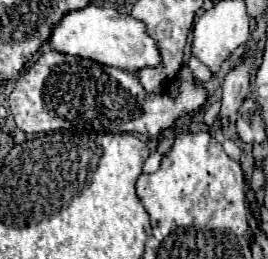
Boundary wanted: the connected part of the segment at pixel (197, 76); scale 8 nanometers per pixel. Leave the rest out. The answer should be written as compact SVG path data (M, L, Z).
M194 56L188 60L188 68L192 70L192 76L194 76L194 80L196 82L200 82L200 84L206 84L210 78L212 78L212 74L210 74L210 70L200 62L200 60L196 60Z

